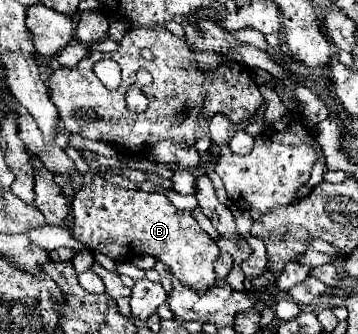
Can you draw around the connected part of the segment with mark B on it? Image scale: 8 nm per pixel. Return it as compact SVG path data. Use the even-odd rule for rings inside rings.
M94 175L90 183L80 187L72 201L72 235L90 251L100 251L114 261L132 257L132 253L148 253L166 263L185 285L192 285L194 275L203 275L202 285L194 287L198 293L207 291L216 278L214 262L220 254L217 242L202 233L190 211L174 207L170 199L158 191L122 189Z

